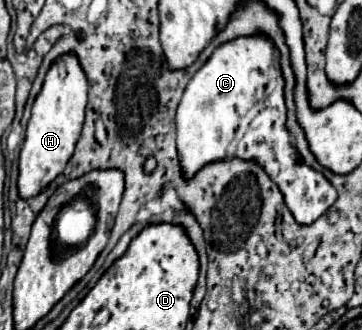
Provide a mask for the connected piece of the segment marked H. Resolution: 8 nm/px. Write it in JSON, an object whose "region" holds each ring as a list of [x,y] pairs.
{"region":[[[65,55],[57,59],[43,83],[41,93],[35,99],[33,115],[27,125],[27,135],[21,145],[19,155],[19,197],[29,199],[47,189],[47,185],[63,173],[67,159],[71,159],[75,151],[75,143],[79,141],[83,119],[87,105],[87,77],[75,55]]]}

